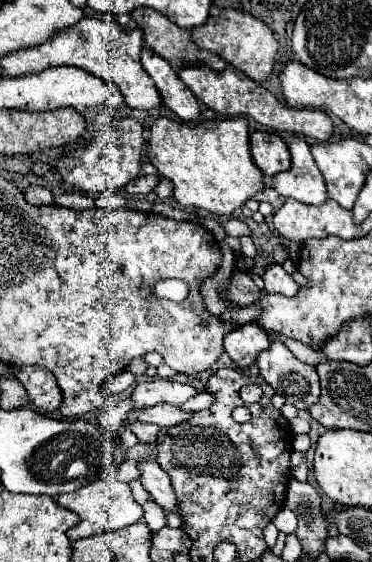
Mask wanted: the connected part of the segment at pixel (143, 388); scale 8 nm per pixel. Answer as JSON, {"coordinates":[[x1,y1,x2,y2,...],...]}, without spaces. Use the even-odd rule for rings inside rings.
{"coordinates":[[152,380,152,382,142,382,134,388,132,394,132,408,126,414,126,422,138,422,138,410,146,410,150,406,168,402,168,404,184,404,188,398,196,394,196,388,190,384,182,382,172,382,172,380]]}

